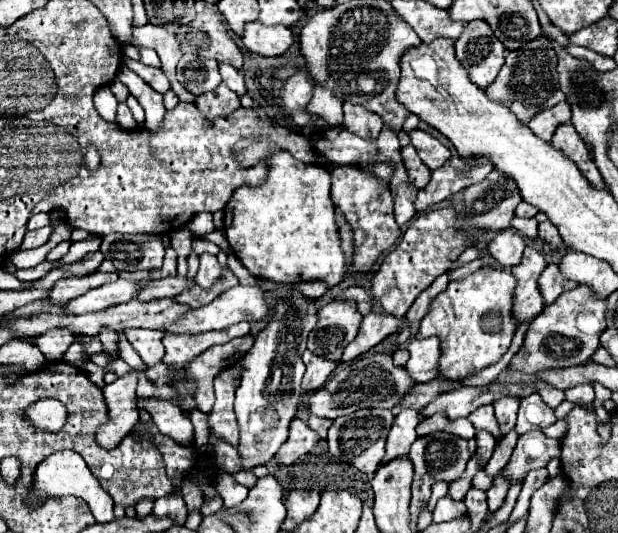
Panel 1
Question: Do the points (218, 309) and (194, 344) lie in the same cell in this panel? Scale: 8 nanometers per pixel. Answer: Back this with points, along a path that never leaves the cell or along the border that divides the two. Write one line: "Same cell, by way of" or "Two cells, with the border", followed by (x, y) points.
Two cells, with the border (165, 332), (196, 334), (208, 331), (221, 331), (241, 322), (248, 322), (250, 324)

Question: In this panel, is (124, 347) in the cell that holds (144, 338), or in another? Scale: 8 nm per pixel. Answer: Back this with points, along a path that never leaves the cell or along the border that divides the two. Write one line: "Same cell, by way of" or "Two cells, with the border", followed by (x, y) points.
Two cells, with the border (123, 331), (124, 335), (126, 335), (128, 341), (132, 344), (132, 347), (137, 351), (137, 354), (140, 355), (142, 361), (147, 365), (147, 367)

